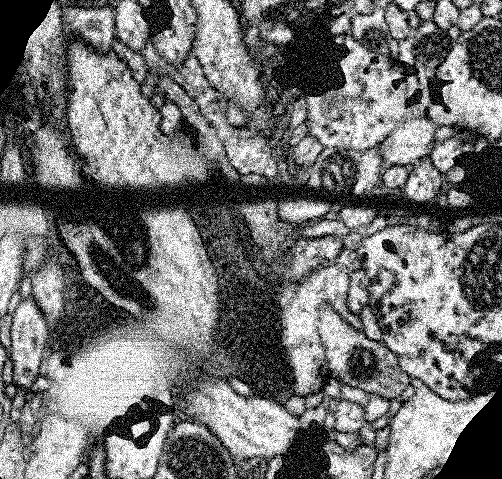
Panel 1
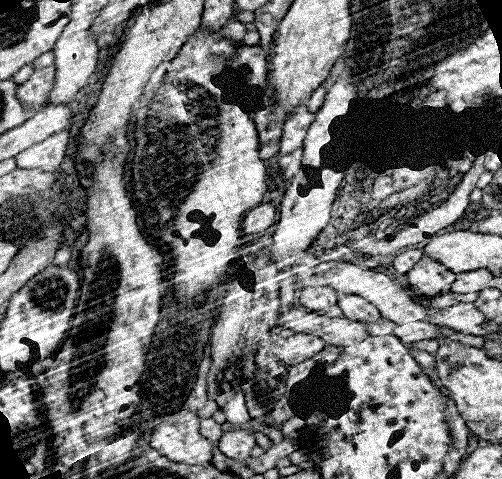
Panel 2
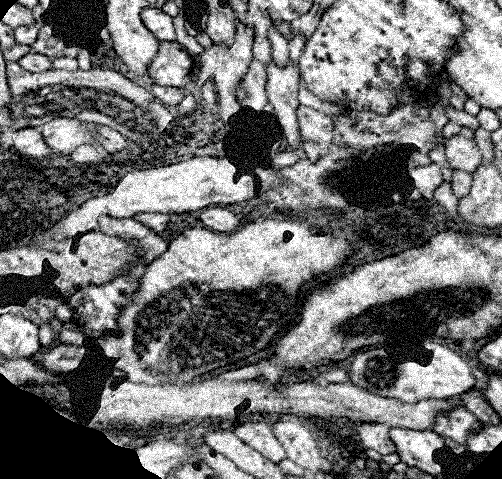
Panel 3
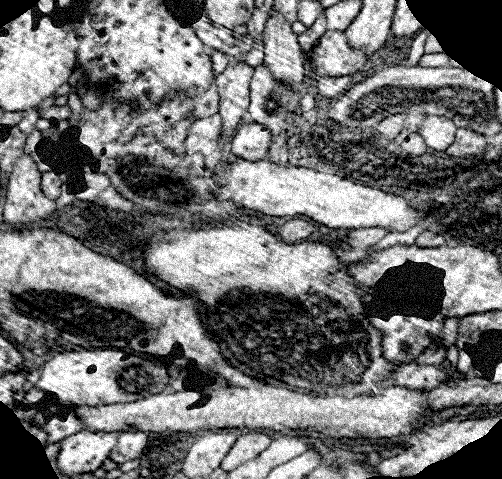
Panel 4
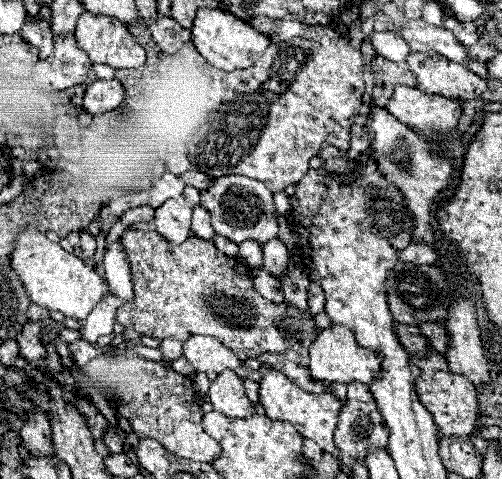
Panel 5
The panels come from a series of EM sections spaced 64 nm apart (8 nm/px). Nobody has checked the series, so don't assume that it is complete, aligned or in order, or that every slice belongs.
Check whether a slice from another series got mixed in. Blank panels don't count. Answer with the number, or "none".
5

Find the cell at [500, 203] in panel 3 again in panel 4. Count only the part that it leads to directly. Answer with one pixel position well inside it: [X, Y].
[25, 201]

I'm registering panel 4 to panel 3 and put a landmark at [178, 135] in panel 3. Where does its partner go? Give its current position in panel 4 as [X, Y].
[336, 149]

